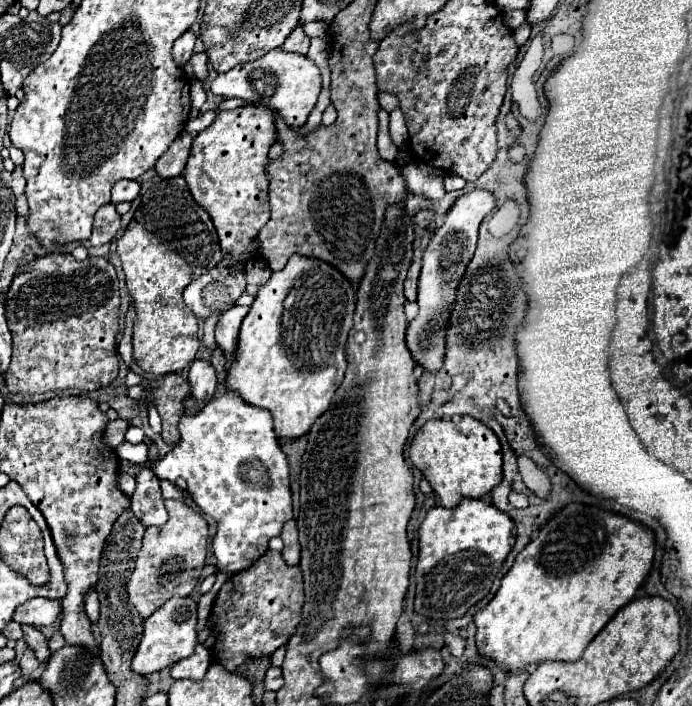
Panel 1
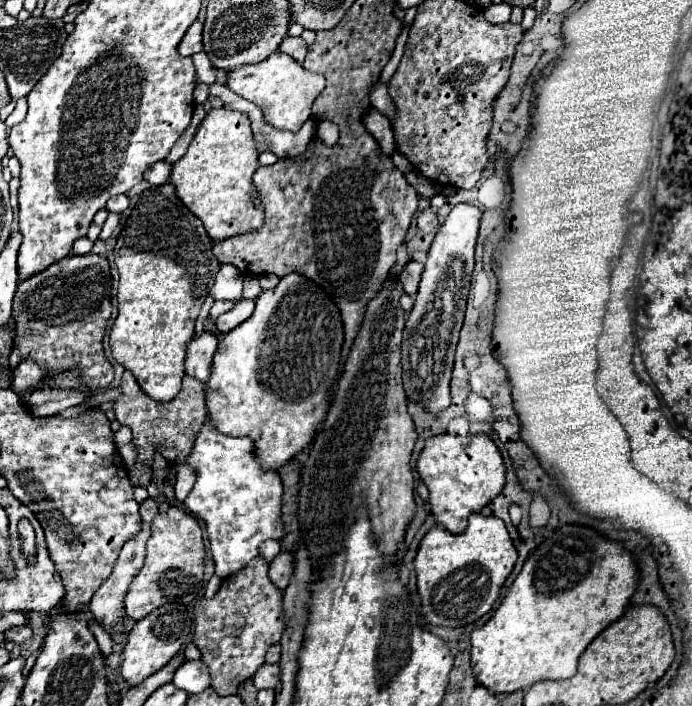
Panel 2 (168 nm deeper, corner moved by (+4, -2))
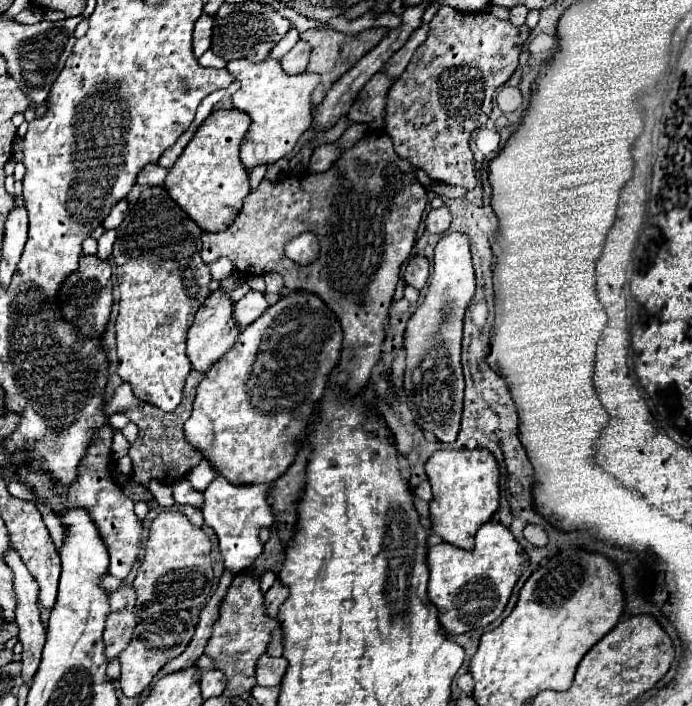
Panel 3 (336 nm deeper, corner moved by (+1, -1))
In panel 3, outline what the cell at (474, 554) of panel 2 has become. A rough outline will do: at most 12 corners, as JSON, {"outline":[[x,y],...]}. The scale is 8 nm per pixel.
{"outline":[[501,522],[427,550],[449,634],[501,616],[529,556]]}

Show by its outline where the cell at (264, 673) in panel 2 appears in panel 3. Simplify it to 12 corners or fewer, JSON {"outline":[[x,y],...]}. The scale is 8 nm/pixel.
{"outline":[[263,654],[257,662],[257,686],[279,686],[285,658]]}

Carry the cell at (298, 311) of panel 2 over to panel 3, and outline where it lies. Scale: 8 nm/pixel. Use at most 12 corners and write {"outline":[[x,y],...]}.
{"outline":[[311,292],[249,324],[185,436],[233,484],[287,472],[341,356]]}

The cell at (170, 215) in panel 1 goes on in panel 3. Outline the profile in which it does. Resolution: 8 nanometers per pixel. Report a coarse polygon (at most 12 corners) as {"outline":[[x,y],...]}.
{"outline":[[147,186],[117,228],[117,374],[177,408],[203,230]]}

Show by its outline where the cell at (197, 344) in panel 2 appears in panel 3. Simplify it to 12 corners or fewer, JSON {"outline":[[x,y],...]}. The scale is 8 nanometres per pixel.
{"outline":[[213,292],[187,332],[187,356],[207,372],[237,342],[229,296]]}

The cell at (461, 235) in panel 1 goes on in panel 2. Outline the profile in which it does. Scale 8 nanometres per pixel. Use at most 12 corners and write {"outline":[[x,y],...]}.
{"outline":[[460,203],[428,251],[402,339],[408,401],[450,407],[482,211]]}

